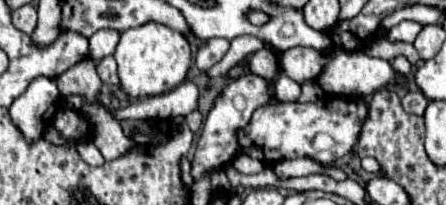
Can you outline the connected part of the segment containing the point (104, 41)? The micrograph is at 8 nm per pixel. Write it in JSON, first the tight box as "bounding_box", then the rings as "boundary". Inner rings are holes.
{"bounding_box":[88,29,120,61],"boundary":[[[102,29],[102,31],[96,31],[88,41],[90,41],[90,59],[98,61],[106,55],[112,55],[116,45],[118,45],[118,37],[120,33],[118,31],[110,31],[110,29]]]}

